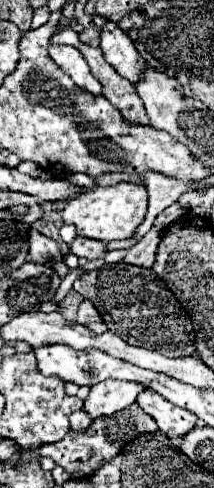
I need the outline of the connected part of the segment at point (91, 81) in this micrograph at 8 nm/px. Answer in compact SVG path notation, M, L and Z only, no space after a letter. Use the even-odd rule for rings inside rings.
M49 45L49 57L71 75L71 79L85 91L93 95L101 95L101 83L91 75L89 65L79 49L69 45Z

